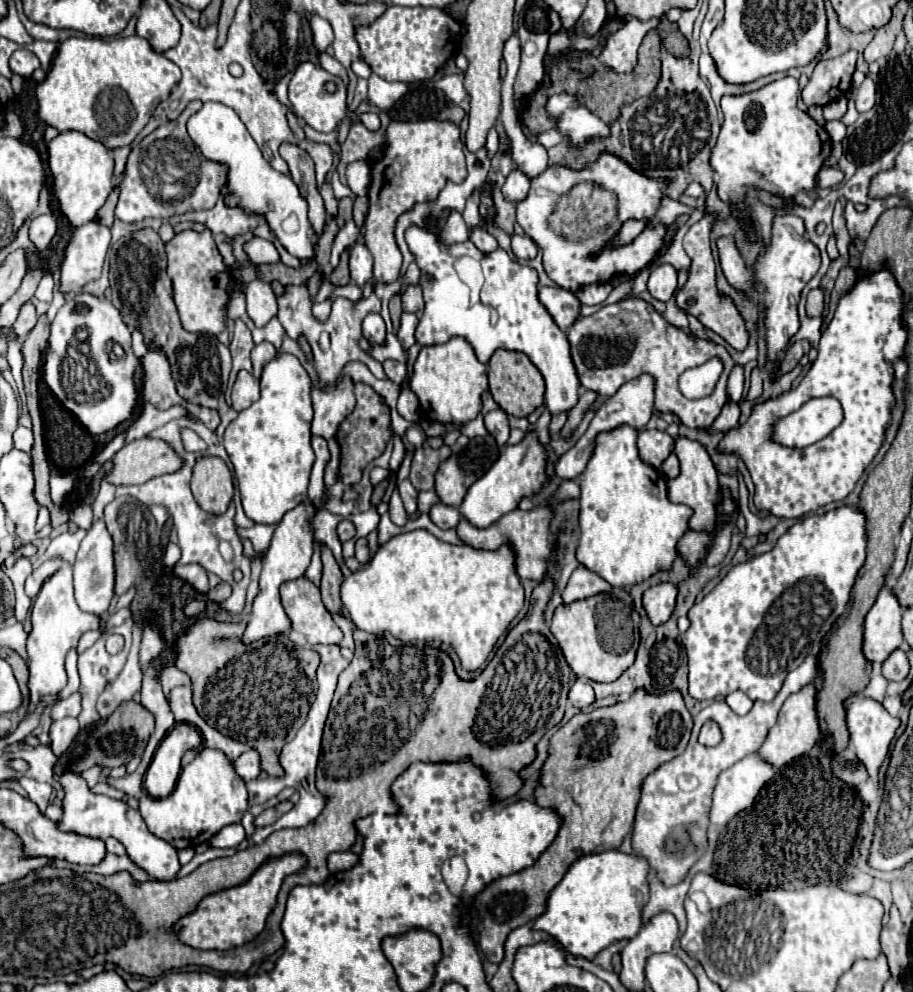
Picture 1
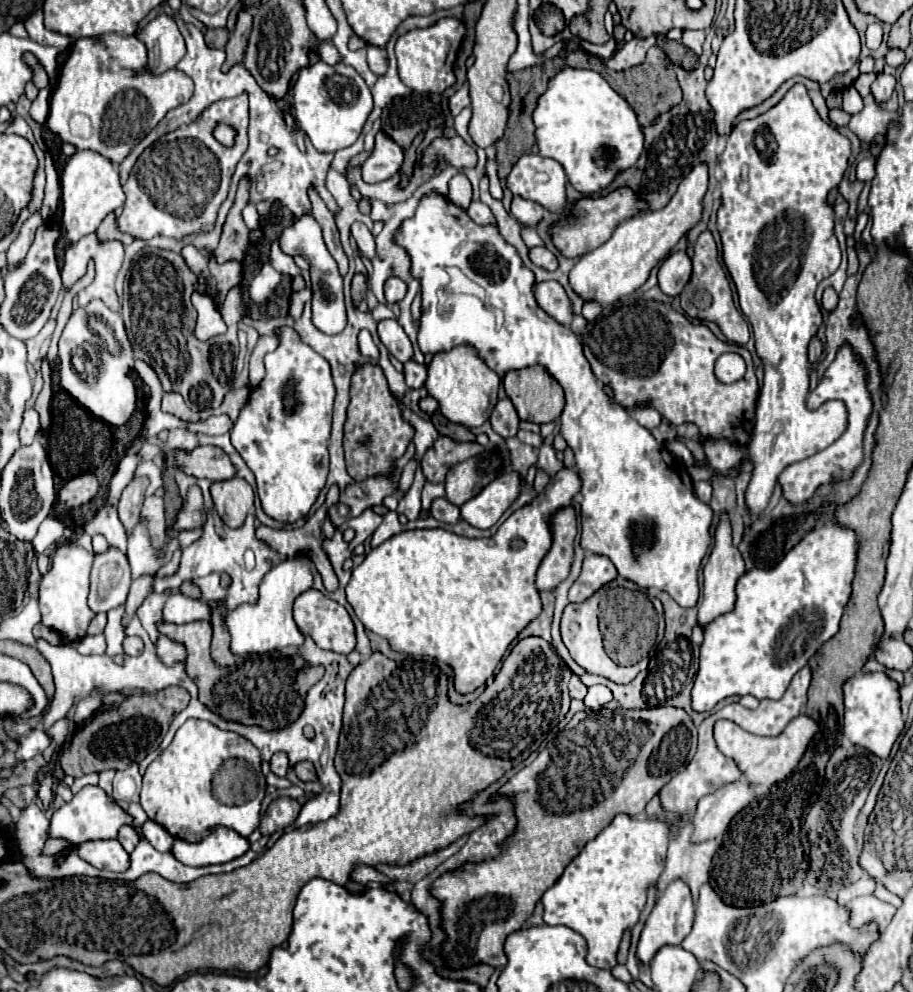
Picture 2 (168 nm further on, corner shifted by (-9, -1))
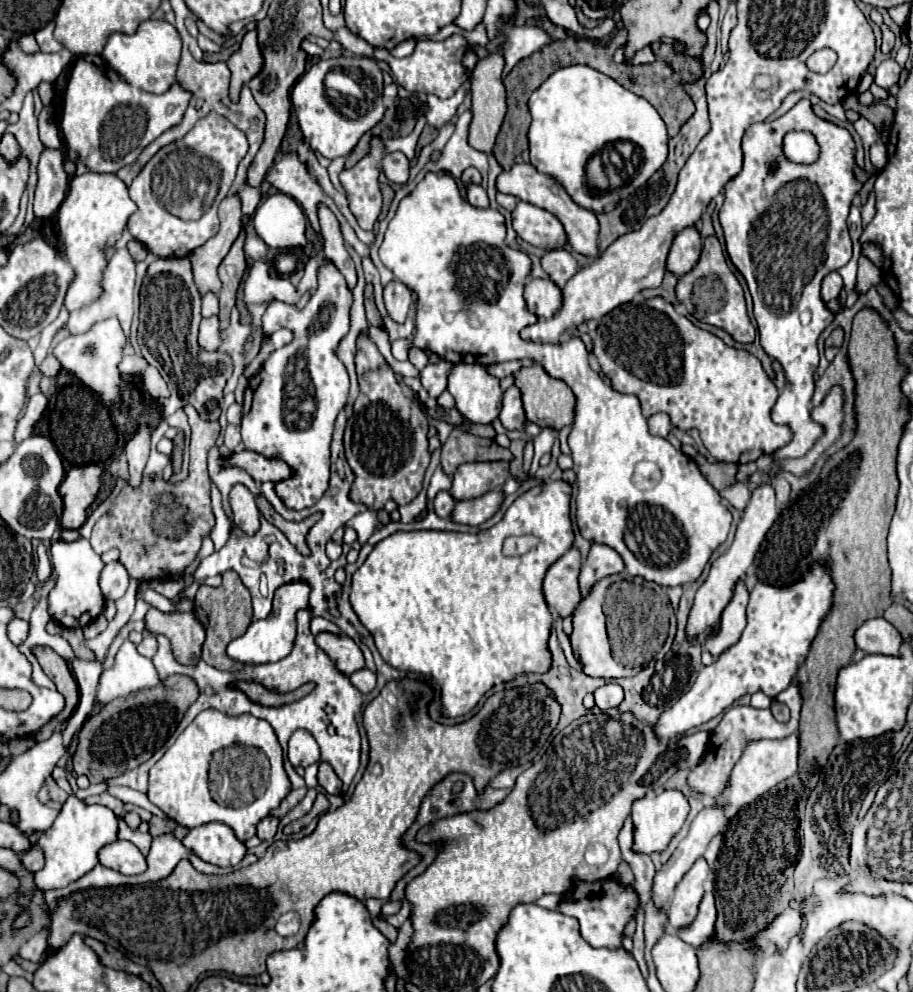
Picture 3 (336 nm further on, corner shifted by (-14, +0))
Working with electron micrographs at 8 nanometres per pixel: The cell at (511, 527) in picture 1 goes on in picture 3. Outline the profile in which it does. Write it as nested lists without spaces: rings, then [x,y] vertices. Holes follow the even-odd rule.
[[[570,548],[558,562],[548,568],[544,576],[544,598],[560,618],[572,616],[582,600],[578,588],[580,564],[582,560],[578,548]]]

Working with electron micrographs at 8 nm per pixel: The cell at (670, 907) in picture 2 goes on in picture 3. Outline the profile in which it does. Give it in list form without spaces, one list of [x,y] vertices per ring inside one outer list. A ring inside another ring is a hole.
[[[698,858],[694,866],[678,882],[668,910],[668,922],[672,928],[684,928],[696,918],[698,904],[704,896],[706,876],[708,876],[708,864],[704,858]]]

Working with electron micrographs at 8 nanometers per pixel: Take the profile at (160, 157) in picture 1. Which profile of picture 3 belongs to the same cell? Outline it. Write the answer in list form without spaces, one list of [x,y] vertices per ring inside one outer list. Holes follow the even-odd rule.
[[[210,112],[208,116],[200,118],[180,142],[162,148],[134,178],[130,186],[130,198],[138,204],[138,210],[128,220],[128,230],[134,240],[142,242],[152,254],[160,258],[182,258],[188,256],[194,248],[202,246],[220,228],[218,204],[226,198],[234,182],[238,162],[246,152],[248,140],[244,138],[244,132],[236,130],[236,126],[232,126],[232,122],[228,122],[224,116]]]

